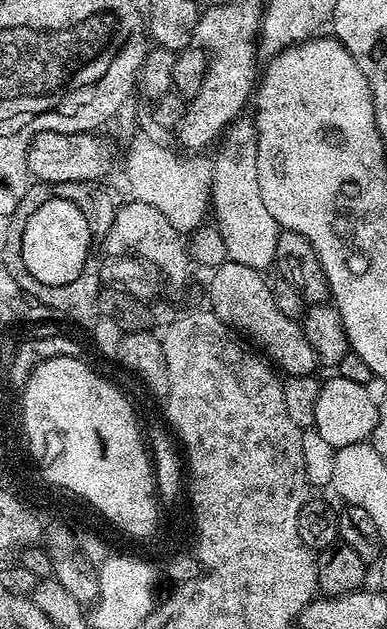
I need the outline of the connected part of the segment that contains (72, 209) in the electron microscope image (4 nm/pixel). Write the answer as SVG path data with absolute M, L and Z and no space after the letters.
M48 197L35 213L32 213L23 229L21 245L23 265L36 280L44 285L66 285L83 275L90 262L89 246L95 240L87 225L87 217L79 213L79 205Z

